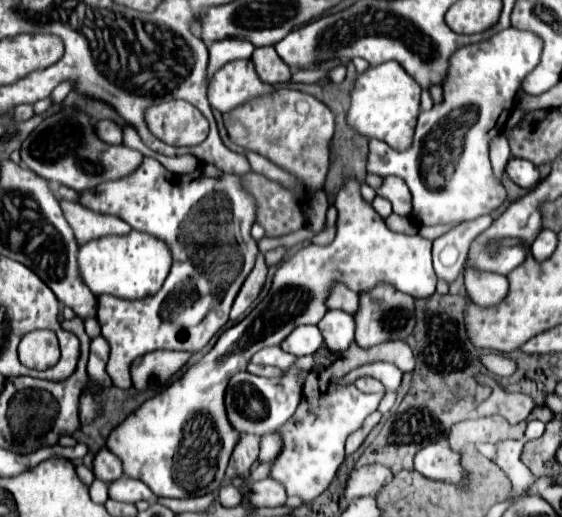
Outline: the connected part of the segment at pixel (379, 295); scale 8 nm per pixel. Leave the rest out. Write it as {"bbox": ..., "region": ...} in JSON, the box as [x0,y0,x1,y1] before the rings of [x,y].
{"bbox":[354,286,414,348],"region":[[[374,286],[368,294],[360,294],[360,306],[354,312],[356,342],[362,348],[382,344],[386,340],[406,340],[414,328],[414,298],[394,286]]]}

